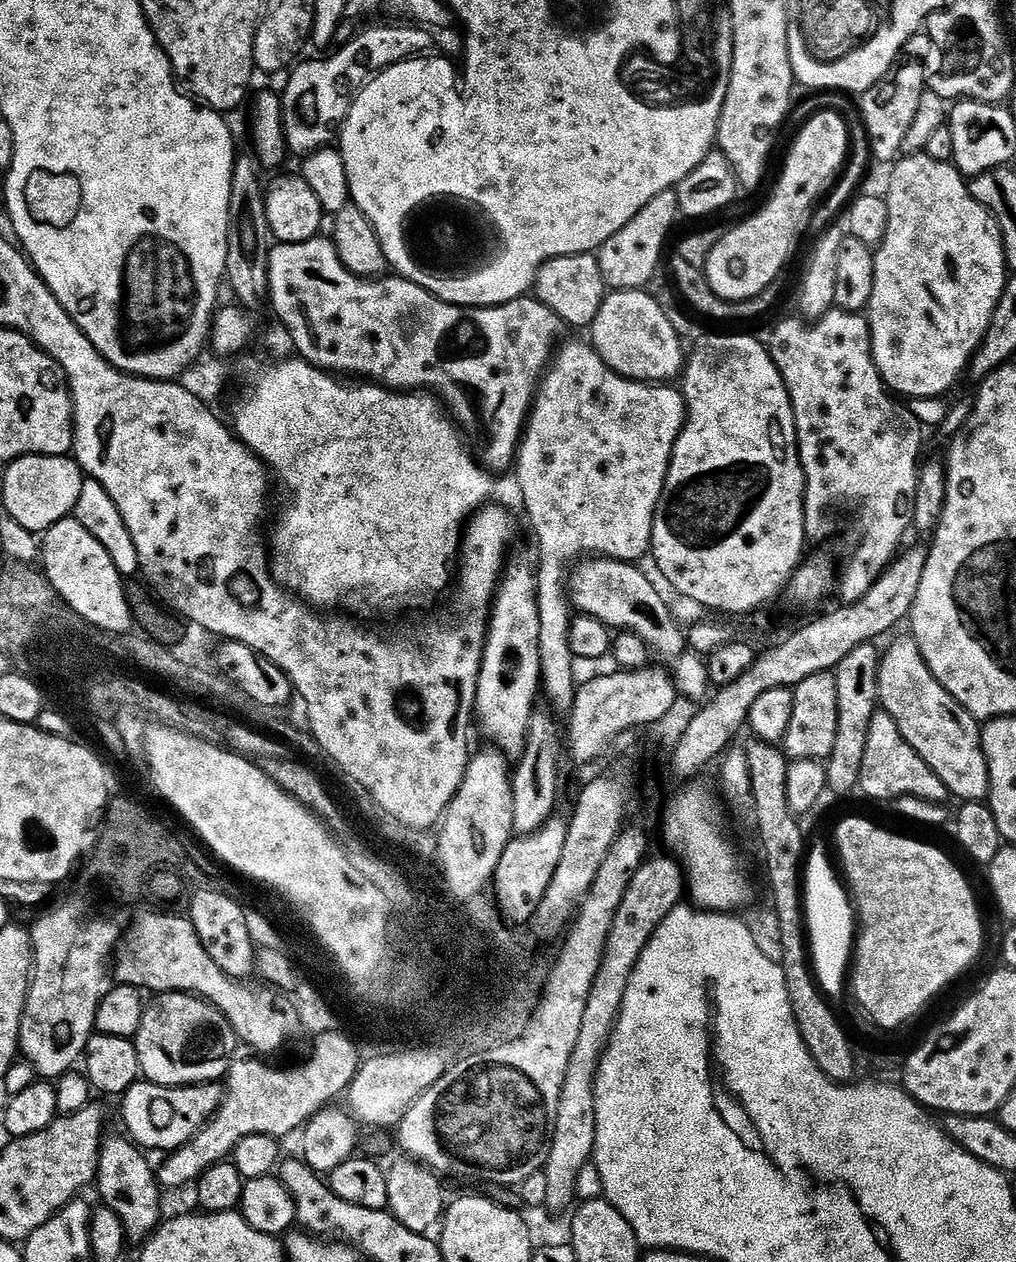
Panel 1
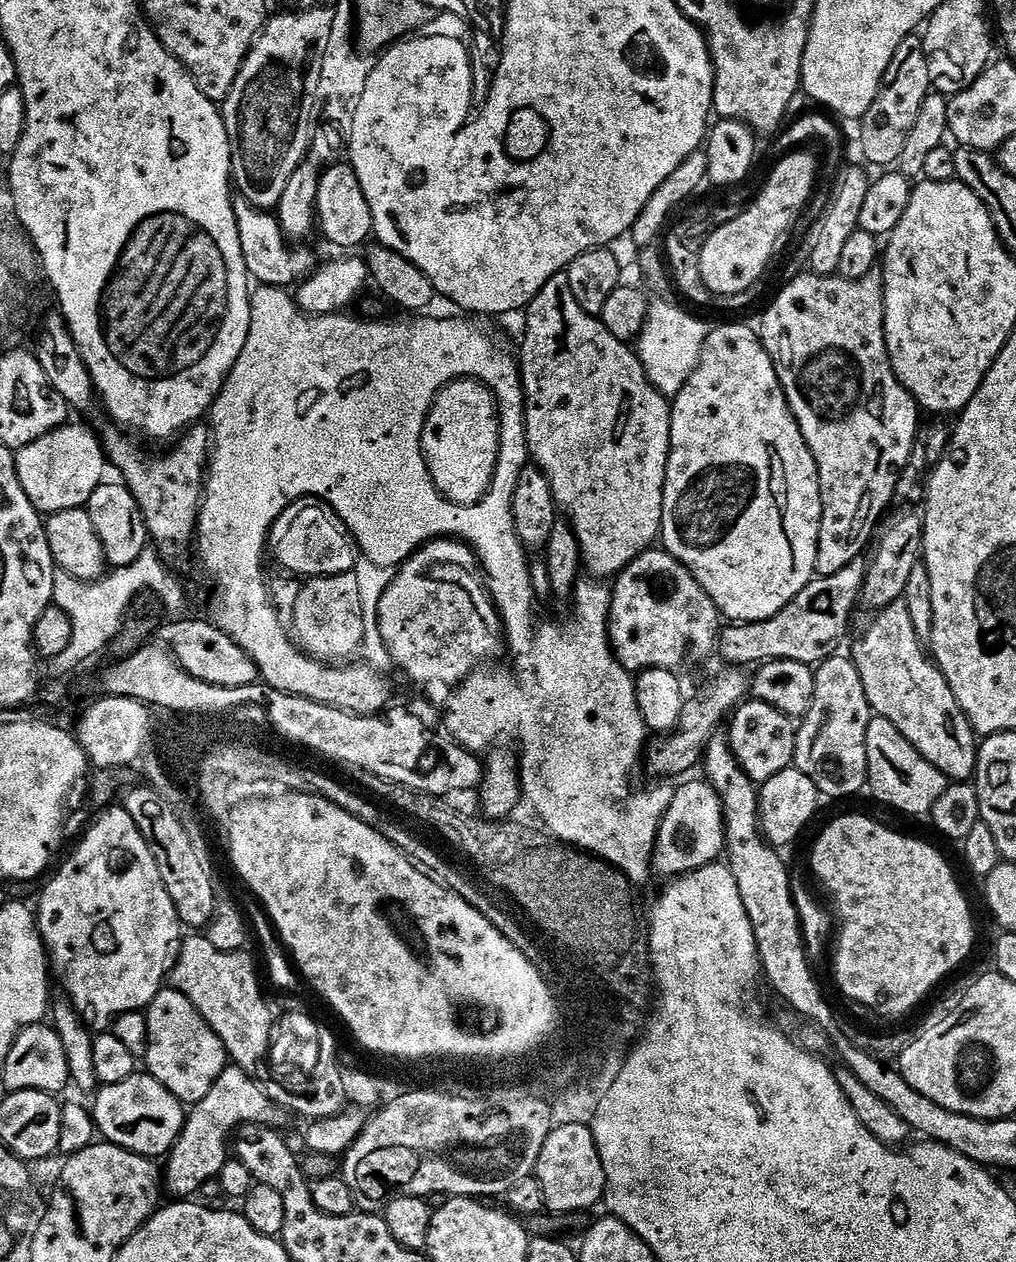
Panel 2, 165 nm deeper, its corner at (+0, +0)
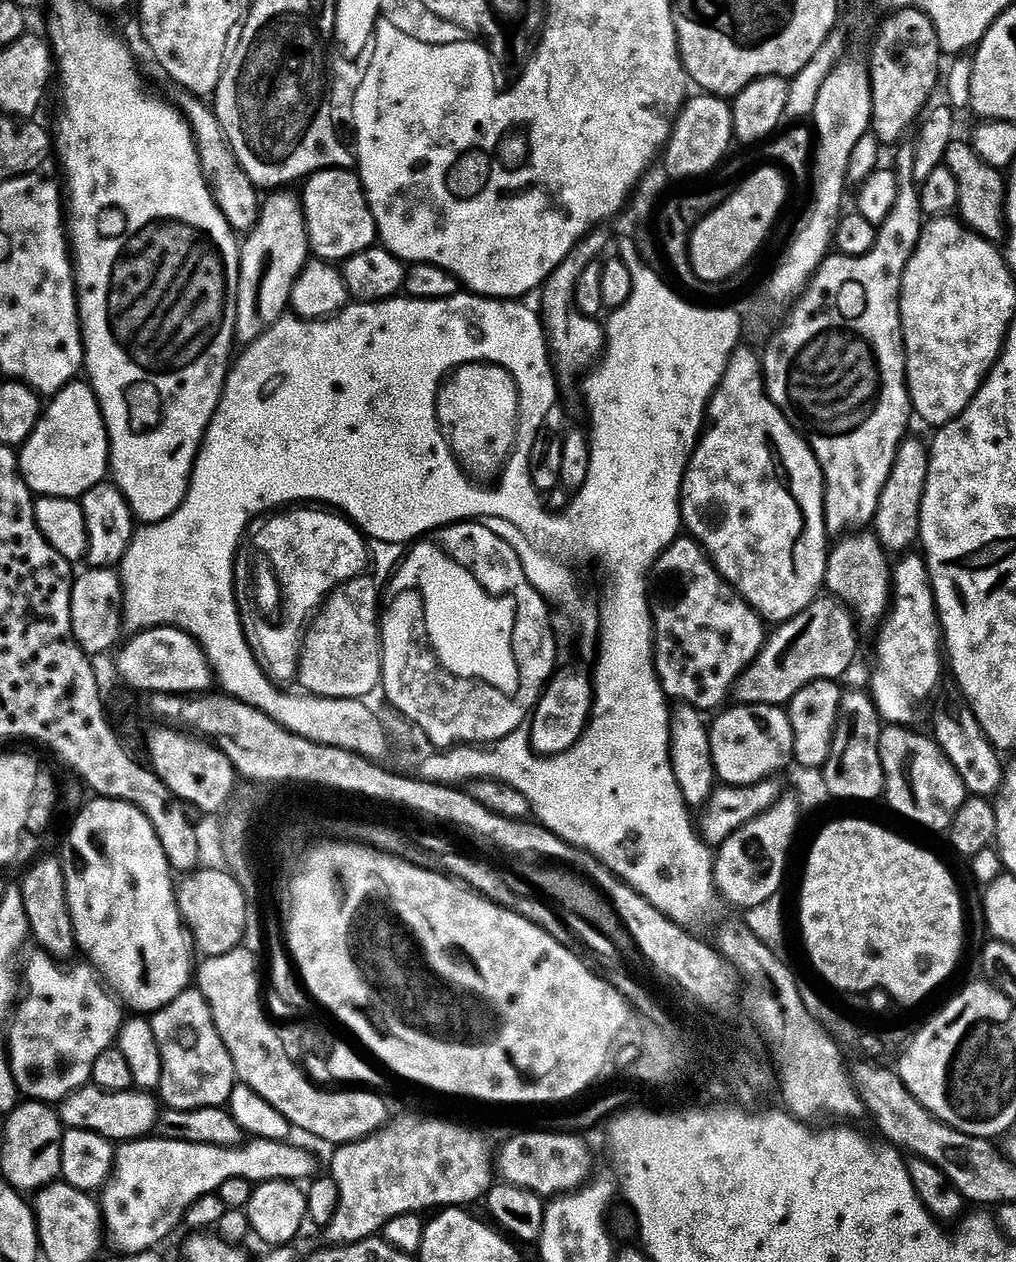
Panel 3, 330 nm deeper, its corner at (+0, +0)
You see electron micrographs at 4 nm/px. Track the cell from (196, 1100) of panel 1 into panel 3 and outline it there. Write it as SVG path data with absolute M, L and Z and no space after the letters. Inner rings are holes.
M85 1086L59 1101L58 1115L69 1129L81 1128L96 1132L108 1141L123 1142L139 1140L153 1131L151 1128L156 1124L156 1104L157 1097L147 1091L103 1092L98 1087Z

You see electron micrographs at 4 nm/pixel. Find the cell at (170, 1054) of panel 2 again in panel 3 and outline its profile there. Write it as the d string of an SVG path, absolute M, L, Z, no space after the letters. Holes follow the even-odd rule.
M206 1030L200 1034L198 1046L188 1048L188 1062L168 1062L176 1068L166 1070L161 1066L161 1080L158 1087L158 1096L169 1105L169 1109L177 1112L186 1110L198 1110L199 1108L224 1108L229 1103L232 1089L238 1084L236 1067L230 1058L230 1050L222 1042L218 1030ZM196 1066L196 1068L190 1068ZM164 1099L164 1100L163 1100Z

